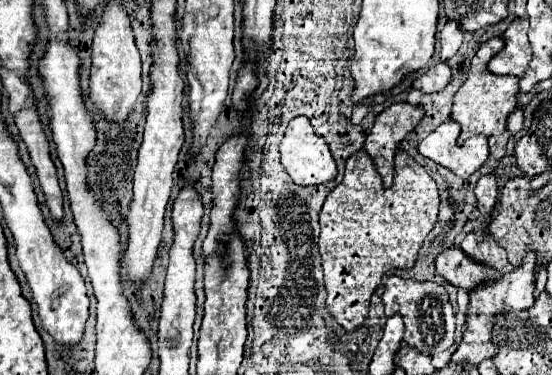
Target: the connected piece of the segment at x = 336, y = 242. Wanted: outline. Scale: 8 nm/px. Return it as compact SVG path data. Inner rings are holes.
M401 149L397 151L397 171L391 187L383 187L381 177L375 171L373 161L365 151L357 151L347 159L343 181L327 195L325 205L319 213L319 225L321 225L319 253L323 259L323 273L325 273L327 311L341 327L345 327L345 331L353 331L363 323L369 311L371 295L381 283L383 273L387 273L389 269L413 267L423 239L437 223L437 209L439 209L437 183L431 179L425 167L419 165L415 159L411 159L405 151Z

